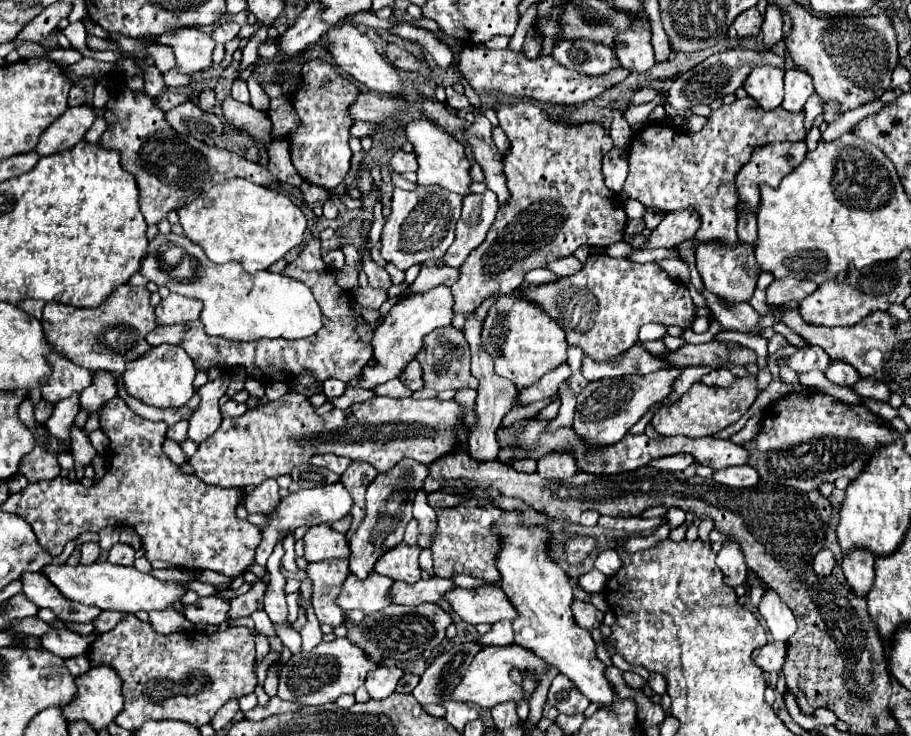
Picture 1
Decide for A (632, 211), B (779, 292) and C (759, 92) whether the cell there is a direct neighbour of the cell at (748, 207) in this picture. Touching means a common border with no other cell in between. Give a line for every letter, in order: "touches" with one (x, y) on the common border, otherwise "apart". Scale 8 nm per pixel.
A: apart
B: apart
C: apart

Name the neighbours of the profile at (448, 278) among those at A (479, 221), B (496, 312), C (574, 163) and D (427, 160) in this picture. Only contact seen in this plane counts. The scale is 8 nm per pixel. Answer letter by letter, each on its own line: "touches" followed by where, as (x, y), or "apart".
A: touches (448, 265)
B: apart
C: touches (457, 279)
D: apart

